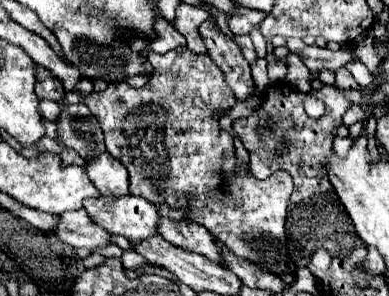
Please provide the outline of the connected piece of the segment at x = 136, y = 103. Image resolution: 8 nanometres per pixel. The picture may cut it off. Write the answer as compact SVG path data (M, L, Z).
M176 47L164 55L158 55L158 53L148 53L148 59L150 63L154 65L154 73L152 77L148 79L148 83L142 87L142 89L134 89L130 87L128 83L110 83L104 91L92 91L88 95L82 95L82 101L88 105L88 109L92 111L92 115L98 119L102 131L104 131L104 141L106 141L106 149L108 153L118 159L130 173L130 195L136 195L136 197L144 197L146 201L154 203L154 205L160 205L160 203L168 203L170 209L182 209L182 211L188 211L186 213L186 219L192 221L192 223L198 223L198 225L204 225L224 247L228 247L236 257L242 257L242 259L248 259L252 261L254 265L258 265L262 271L266 273L272 273L272 275L290 275L290 263L292 263L292 255L286 247L286 231L284 231L284 223L286 223L286 209L288 209L288 201L290 201L290 193L292 193L292 177L290 173L286 171L276 171L272 173L268 179L256 179L248 165L238 165L238 159L236 159L236 153L234 153L234 145L232 145L232 137L228 131L224 131L220 125L218 125L218 119L224 111L228 111L236 99L234 99L234 93L230 91L230 87L226 85L224 77L222 77L222 71L218 69L218 65L206 55L196 55L192 53L188 47Z

